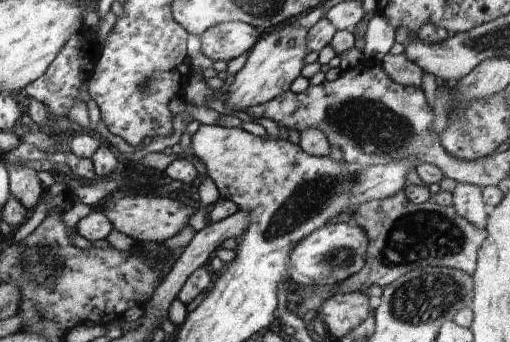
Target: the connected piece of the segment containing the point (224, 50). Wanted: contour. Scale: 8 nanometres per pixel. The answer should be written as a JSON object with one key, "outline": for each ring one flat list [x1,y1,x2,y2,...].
{"outline":[[225,22,200,36,203,55,216,61,231,61,251,49,259,39,257,28,243,22]]}

